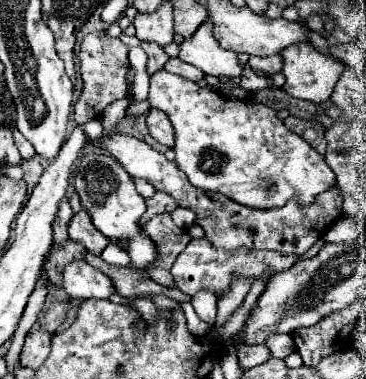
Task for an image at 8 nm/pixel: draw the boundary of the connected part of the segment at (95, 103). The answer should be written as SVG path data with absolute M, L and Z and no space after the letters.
M88 33L82 41L78 57L84 89L74 107L74 119L76 123L88 123L98 119L110 103L126 97L128 85L124 85L124 75L128 71L128 45L124 45L120 39L110 39L106 33Z

